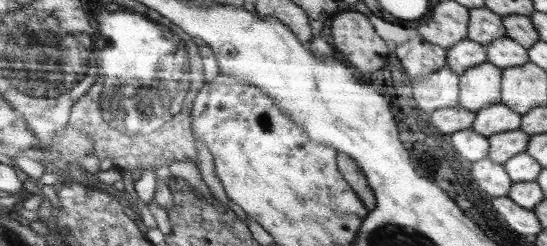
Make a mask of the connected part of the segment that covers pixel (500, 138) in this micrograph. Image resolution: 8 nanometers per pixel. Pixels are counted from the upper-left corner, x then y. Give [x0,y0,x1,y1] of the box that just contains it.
[487,129,530,165]

